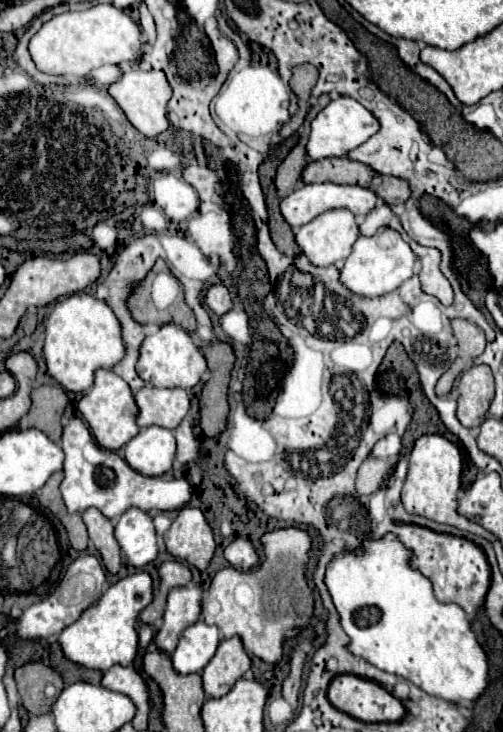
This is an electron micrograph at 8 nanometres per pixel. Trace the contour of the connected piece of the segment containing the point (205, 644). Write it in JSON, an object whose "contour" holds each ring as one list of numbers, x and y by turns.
{"contour":[[196,621,178,639,178,647,172,653,174,671,180,675,200,673,216,653,218,643,218,627,206,625,204,621]]}

